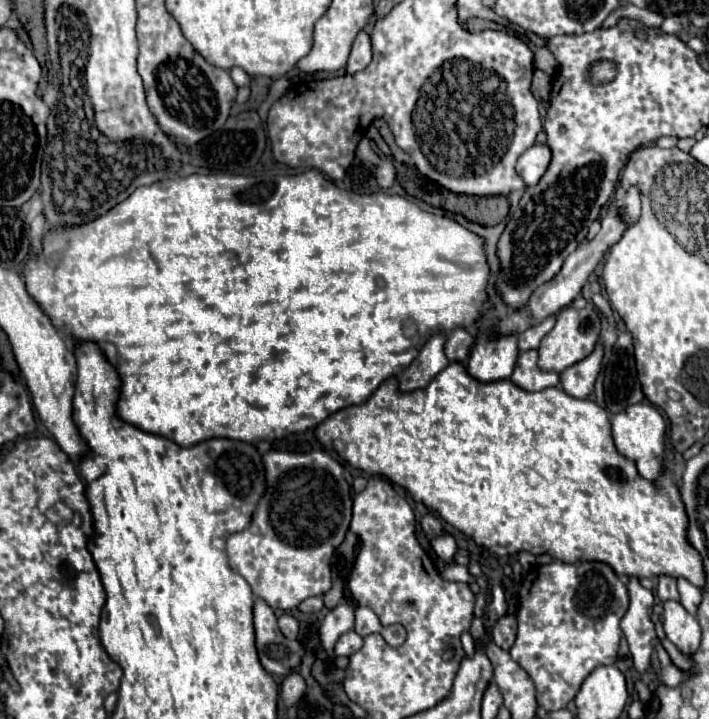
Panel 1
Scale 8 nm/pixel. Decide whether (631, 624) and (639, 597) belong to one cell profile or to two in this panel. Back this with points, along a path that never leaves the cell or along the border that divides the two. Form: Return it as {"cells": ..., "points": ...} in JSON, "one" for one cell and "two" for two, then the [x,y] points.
{"cells":"one","points":[[635,601]]}

